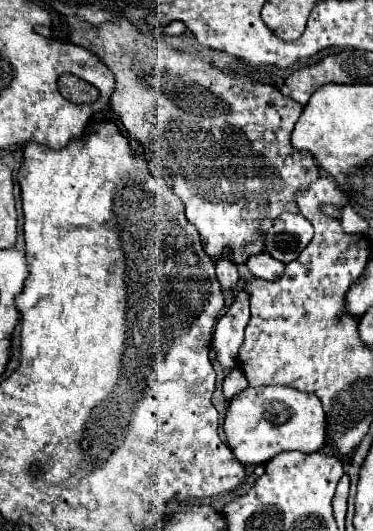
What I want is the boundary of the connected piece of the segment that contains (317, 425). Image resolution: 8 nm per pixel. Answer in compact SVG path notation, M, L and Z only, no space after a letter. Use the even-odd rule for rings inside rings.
M249 387L229 403L223 429L241 465L263 465L279 451L315 453L325 447L327 417L321 399L313 393L301 393L293 387Z

